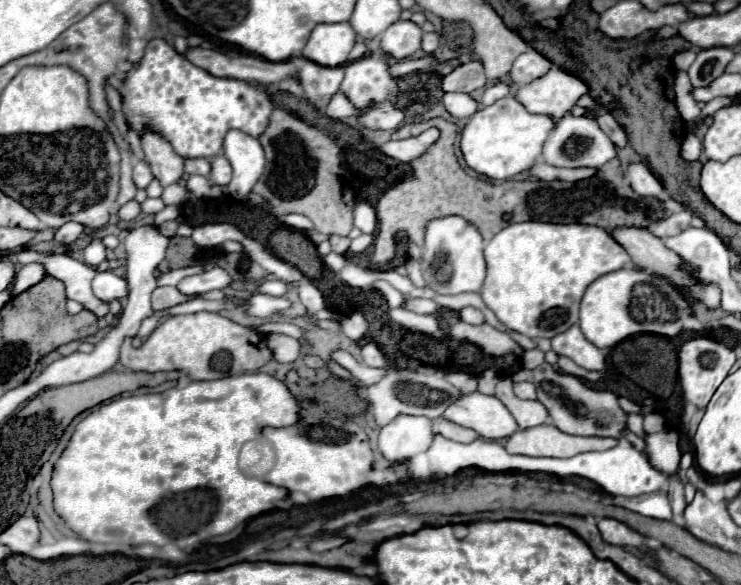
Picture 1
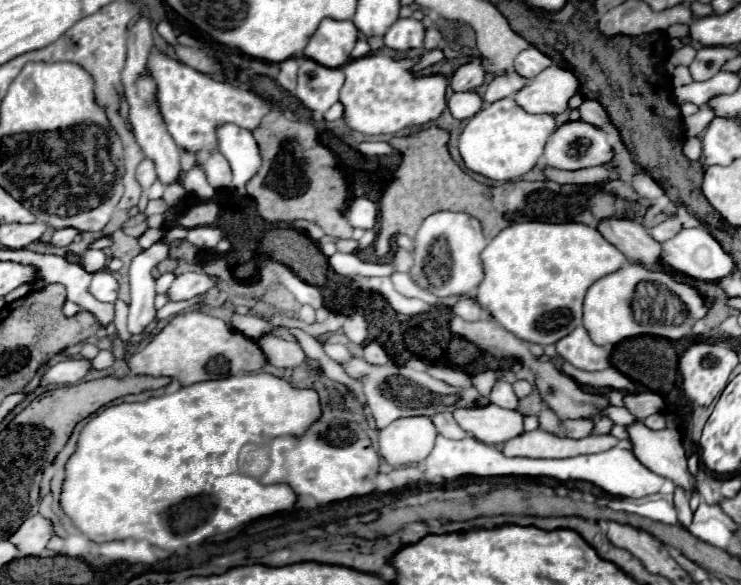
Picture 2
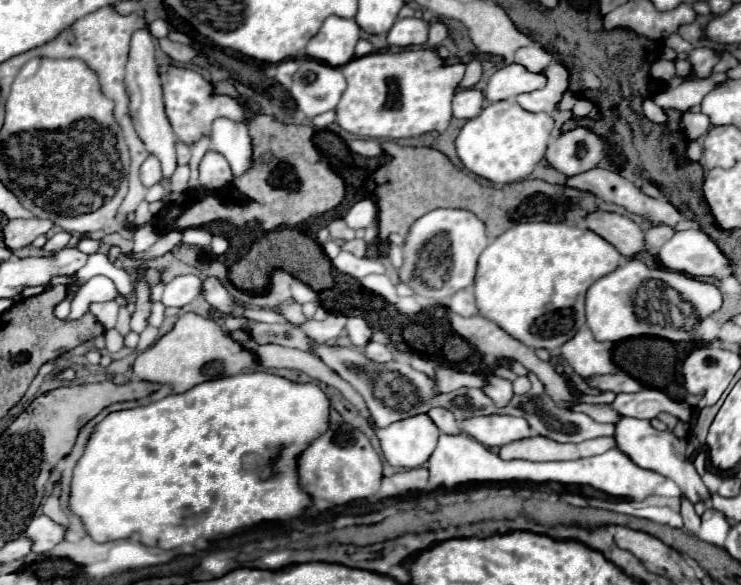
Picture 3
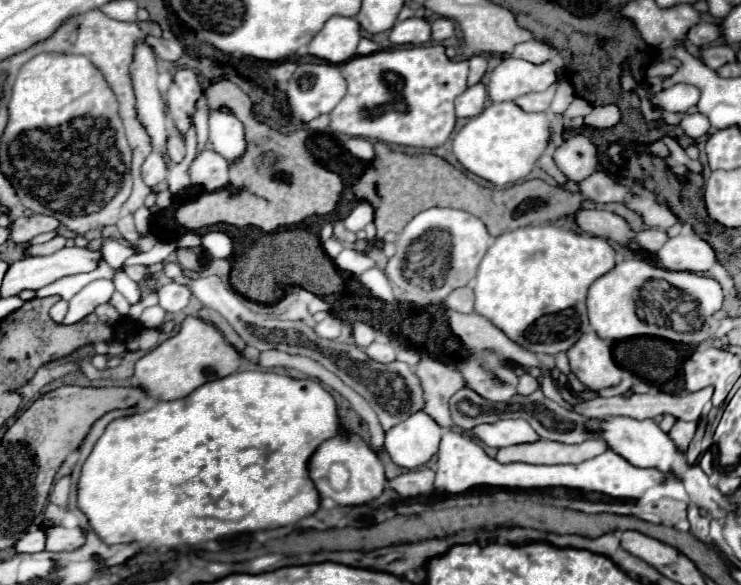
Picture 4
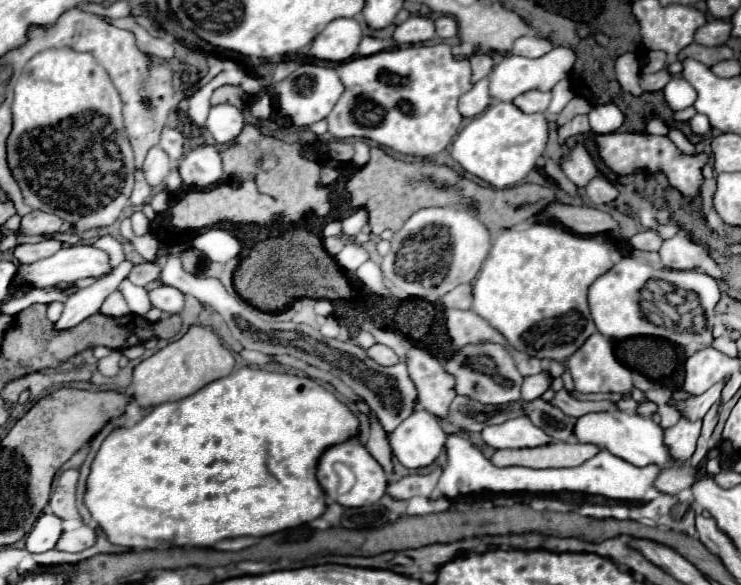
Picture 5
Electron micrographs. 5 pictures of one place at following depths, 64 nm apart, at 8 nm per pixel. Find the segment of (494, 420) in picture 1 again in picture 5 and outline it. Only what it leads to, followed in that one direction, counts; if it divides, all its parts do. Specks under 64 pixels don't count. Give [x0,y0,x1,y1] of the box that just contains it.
[482,416,554,448]

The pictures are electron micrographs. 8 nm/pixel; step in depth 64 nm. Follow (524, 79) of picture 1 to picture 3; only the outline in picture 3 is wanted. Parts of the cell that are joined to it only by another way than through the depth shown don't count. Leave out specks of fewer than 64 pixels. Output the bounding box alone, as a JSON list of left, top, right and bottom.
[514,42,556,72]

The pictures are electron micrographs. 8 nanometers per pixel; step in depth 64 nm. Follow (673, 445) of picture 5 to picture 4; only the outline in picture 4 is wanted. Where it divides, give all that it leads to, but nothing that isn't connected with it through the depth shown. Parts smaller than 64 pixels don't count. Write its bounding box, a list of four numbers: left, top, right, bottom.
[668,420,698,452]

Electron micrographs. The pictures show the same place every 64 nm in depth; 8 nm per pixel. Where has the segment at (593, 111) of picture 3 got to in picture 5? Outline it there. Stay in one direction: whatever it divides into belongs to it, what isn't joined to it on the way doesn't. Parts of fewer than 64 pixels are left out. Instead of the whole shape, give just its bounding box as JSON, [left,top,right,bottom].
[556,96,590,128]

